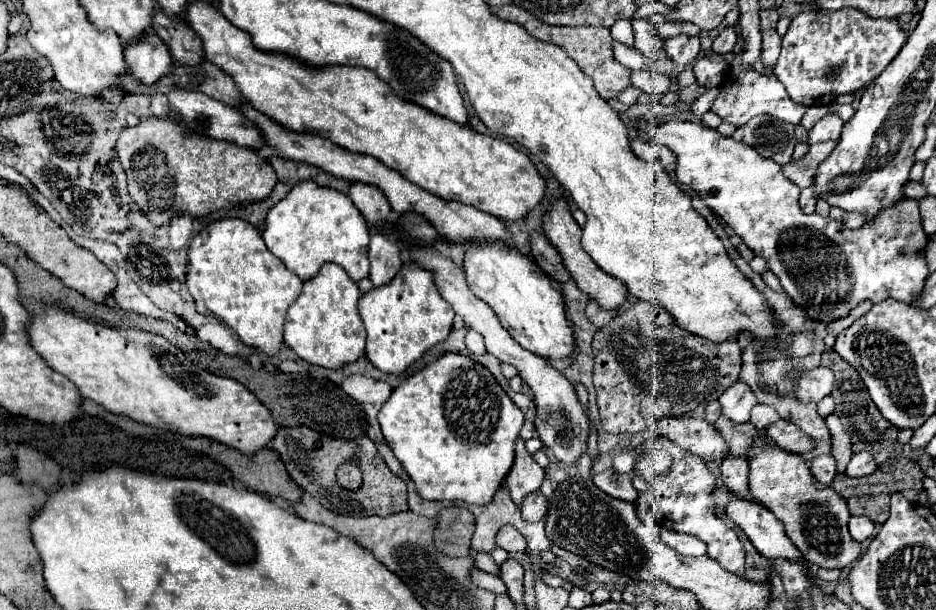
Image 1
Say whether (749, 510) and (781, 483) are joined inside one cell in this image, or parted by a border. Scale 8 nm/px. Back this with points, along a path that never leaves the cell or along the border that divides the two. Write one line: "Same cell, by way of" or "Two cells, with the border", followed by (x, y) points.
Two cells, with the border (753, 499), (758, 504), (768, 508), (784, 524), (786, 536), (790, 538), (792, 544), (799, 550), (803, 561)

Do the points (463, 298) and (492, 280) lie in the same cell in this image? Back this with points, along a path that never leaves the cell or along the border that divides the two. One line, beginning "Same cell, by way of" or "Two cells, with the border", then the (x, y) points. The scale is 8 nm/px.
Two cells, with the border (463, 269), (470, 290), (480, 300), (486, 302), (496, 313), (502, 326), (510, 334)

